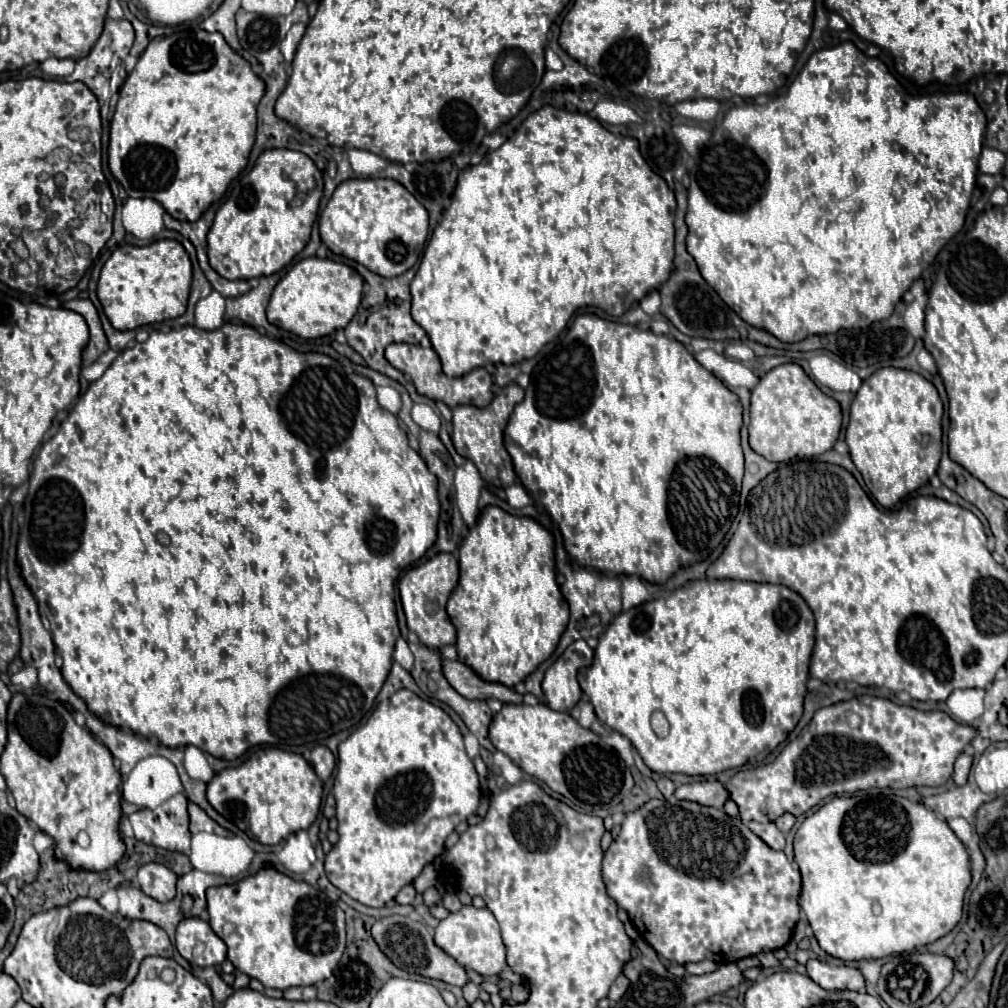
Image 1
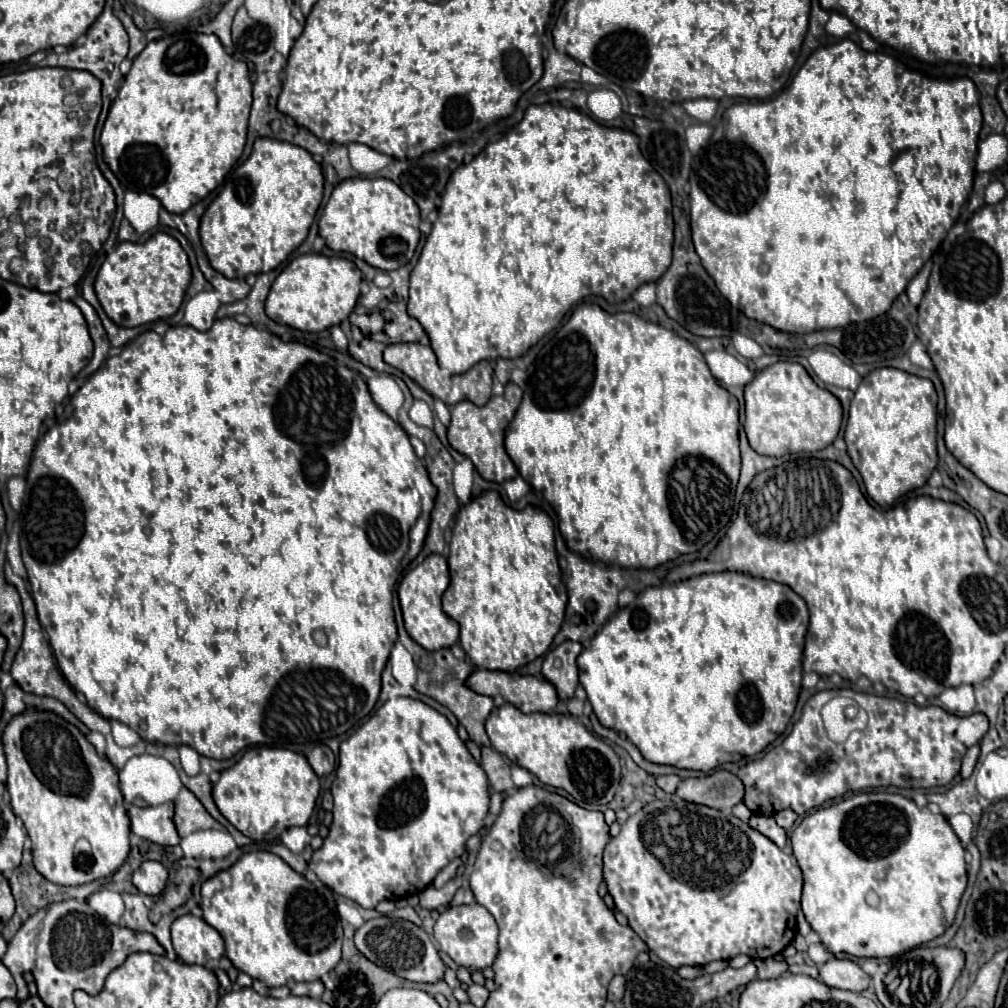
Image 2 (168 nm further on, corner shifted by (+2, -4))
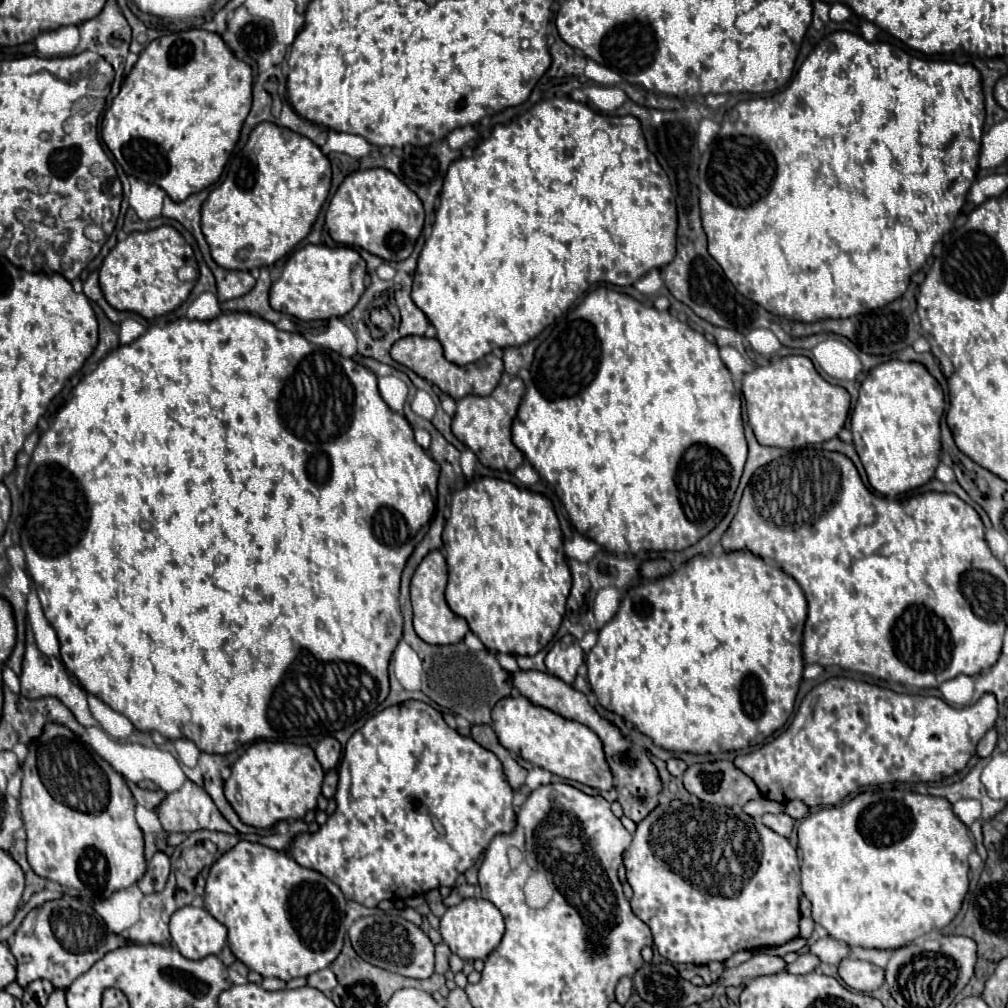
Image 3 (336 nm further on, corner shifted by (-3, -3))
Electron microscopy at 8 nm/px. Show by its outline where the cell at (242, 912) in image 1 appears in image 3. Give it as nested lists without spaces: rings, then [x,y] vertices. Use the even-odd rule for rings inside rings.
[[[249,841],[237,843],[231,851],[213,863],[205,887],[205,909],[227,927],[233,955],[251,971],[283,981],[317,973],[337,959],[347,933],[345,905],[347,899],[343,897],[341,889],[325,875],[301,867],[297,861],[293,861],[291,855],[283,851]]]

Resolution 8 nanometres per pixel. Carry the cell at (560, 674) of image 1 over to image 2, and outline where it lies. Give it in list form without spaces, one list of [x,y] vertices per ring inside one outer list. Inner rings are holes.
[[[566,640],[554,650],[550,650],[544,658],[542,676],[556,686],[560,700],[568,700],[574,696],[574,690],[578,686],[576,658],[580,652],[582,652],[580,642]]]

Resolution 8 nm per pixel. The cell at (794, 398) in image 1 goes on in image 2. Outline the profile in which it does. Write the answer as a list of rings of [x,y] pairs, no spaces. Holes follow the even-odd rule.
[[[776,362],[744,386],[748,442],[764,456],[790,452],[816,452],[834,442],[842,424],[842,404],[828,390],[820,388],[798,362]]]

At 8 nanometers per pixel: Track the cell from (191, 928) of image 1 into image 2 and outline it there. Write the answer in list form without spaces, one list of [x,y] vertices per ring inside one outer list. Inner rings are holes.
[[[192,914],[180,916],[172,922],[170,932],[174,950],[186,964],[204,966],[208,960],[220,960],[224,954],[222,936],[202,918]]]

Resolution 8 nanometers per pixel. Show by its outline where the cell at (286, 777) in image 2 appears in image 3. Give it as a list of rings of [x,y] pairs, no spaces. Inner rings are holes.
[[[255,741],[249,749],[233,763],[231,777],[225,781],[225,799],[231,803],[233,811],[245,825],[257,829],[269,829],[279,821],[295,821],[303,819],[307,811],[317,807],[317,797],[321,795],[323,769],[317,763],[311,747],[295,745],[295,743],[277,743],[277,741]]]

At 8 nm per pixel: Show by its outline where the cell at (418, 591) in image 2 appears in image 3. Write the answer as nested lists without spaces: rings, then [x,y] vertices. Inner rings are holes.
[[[431,551],[415,569],[411,579],[411,605],[413,605],[413,627],[415,633],[429,645],[453,645],[459,643],[469,625],[465,619],[455,615],[445,603],[445,587],[447,587],[447,563],[441,551]]]

